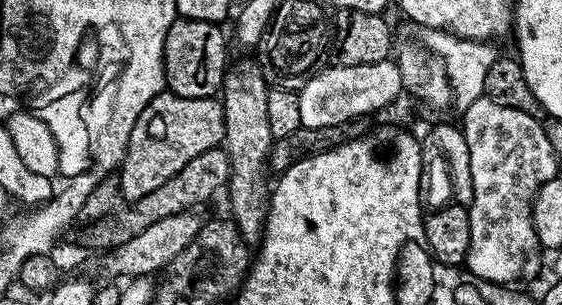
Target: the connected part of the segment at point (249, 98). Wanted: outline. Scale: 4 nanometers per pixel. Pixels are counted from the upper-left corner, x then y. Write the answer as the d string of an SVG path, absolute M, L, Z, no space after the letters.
M245 62L228 71L219 91L219 101L225 107L225 140L233 172L227 187L227 195L233 201L232 221L237 225L242 242L253 248L261 241L267 213L267 186L265 190L265 157L269 158L274 138L271 136L271 123L267 121L267 96L271 89L265 83L261 70L253 62Z

